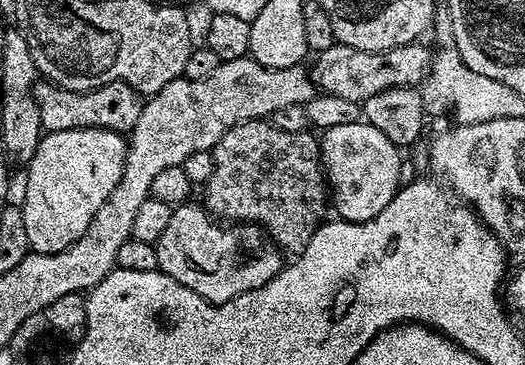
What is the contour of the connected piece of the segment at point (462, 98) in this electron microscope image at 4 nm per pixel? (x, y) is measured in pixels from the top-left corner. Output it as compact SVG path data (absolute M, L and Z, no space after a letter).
M442 17L437 20L433 35L438 42L439 52L435 52L430 62L430 70L420 84L422 104L427 116L431 120L450 119L446 121L460 127L499 119L499 112L494 111L495 81L492 77L484 77L484 73L476 73L473 69L468 69L468 65L464 65L449 18Z

